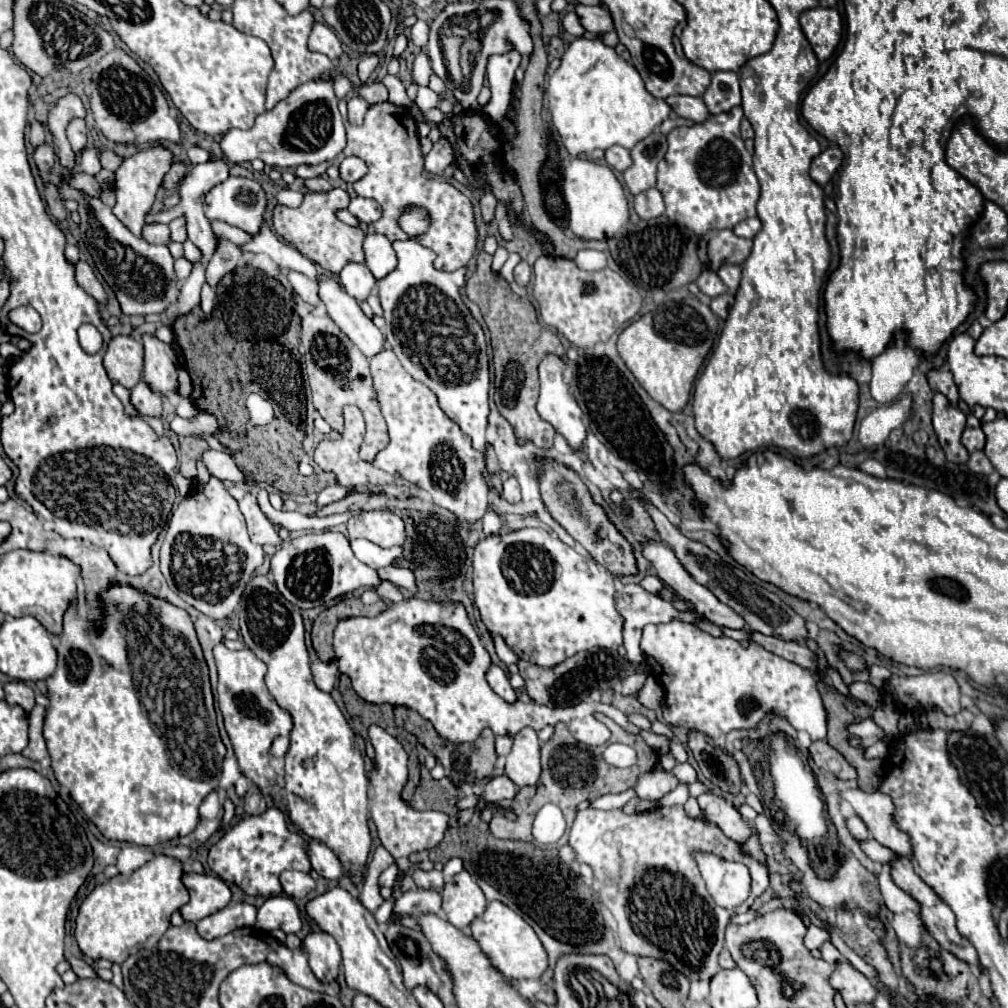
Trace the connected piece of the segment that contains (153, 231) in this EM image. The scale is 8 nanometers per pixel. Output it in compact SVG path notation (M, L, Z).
M145 224L143 238L151 244L169 244L171 230L167 224Z

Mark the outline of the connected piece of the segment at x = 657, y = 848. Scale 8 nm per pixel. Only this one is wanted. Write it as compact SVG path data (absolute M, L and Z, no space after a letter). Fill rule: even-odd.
M683 806L665 808L665 814L663 814L663 808L661 810L657 808L651 812L641 812L641 814L633 814L633 816L627 816L621 810L607 810L607 812L595 810L595 808L581 810L577 814L571 834L569 834L569 846L575 850L577 860L581 860L593 868L593 872L595 872L593 890L599 892L601 900L607 904L607 908L615 916L621 948L635 956L663 958L675 970L683 972L689 980L705 980L717 972L717 968L719 968L717 956L723 948L723 932L725 932L725 926L729 924L729 916L747 912L751 908L753 900L769 888L769 874L767 874L765 864L759 864L759 860L755 860L753 856L747 856L747 852L743 852L743 846L739 842L723 836L719 826L715 826L707 820L687 816ZM693 848L705 850L705 852L715 852L717 856L721 856L725 860L735 860L735 862L747 864L747 868L751 870L753 882L751 882L751 896L745 900L745 904L741 904L735 910L727 910L727 908L719 908L715 904L715 900L711 900L711 894L705 890L699 868L691 858Z

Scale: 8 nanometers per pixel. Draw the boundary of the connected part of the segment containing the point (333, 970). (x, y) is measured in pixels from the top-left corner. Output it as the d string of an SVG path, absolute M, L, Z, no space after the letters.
M313 932L303 940L303 946L311 960L311 970L315 978L323 984L335 982L341 966L341 952L337 942L325 932Z

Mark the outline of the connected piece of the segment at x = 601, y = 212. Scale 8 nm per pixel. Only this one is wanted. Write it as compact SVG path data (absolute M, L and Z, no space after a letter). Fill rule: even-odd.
M571 160L563 170L563 200L569 210L569 228L585 240L609 240L629 226L629 202L623 184L601 162Z

